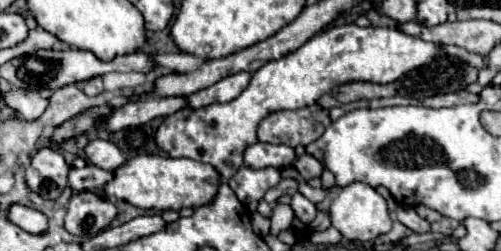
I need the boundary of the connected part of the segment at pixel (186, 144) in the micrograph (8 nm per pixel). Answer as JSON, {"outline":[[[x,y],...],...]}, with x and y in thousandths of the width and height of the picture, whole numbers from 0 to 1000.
{"outline":[[[695,96],[695,104],[671,104],[671,112],[655,112],[643,120],[635,143],[627,143],[623,159],[615,159],[607,183],[599,183],[595,199],[563,223],[559,239],[543,239],[539,255],[527,255],[523,271],[515,271],[515,287],[503,295],[499,335],[491,343],[491,359],[471,382],[467,398],[451,406],[451,414],[419,414],[407,430],[363,430],[339,462],[327,470],[327,486],[315,502],[307,558],[311,574],[339,622],[339,629],[383,629],[395,645],[411,645],[423,653],[439,701],[443,725],[455,725],[459,701],[467,701],[467,685],[475,685],[475,669],[483,661],[483,606],[499,582],[511,574],[511,518],[515,494],[523,486],[523,470],[531,470],[543,446],[555,438],[595,438],[607,422],[623,422],[635,406],[635,390],[643,390],[647,375],[655,375],[667,343],[675,335],[691,335],[691,327],[750,327],[750,335],[774,335],[794,319],[802,295],[838,271],[842,255],[854,255],[858,239],[866,239],[866,223],[878,223],[878,191],[862,167],[846,167],[834,159],[826,143],[814,143],[798,120],[778,120],[778,112],[719,112],[711,96]]]}

